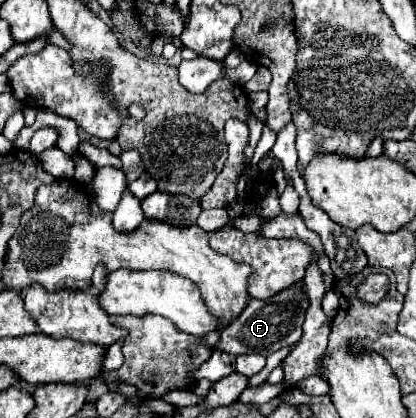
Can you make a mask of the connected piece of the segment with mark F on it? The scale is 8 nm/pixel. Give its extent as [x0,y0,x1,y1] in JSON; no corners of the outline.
[215,288,309,356]

